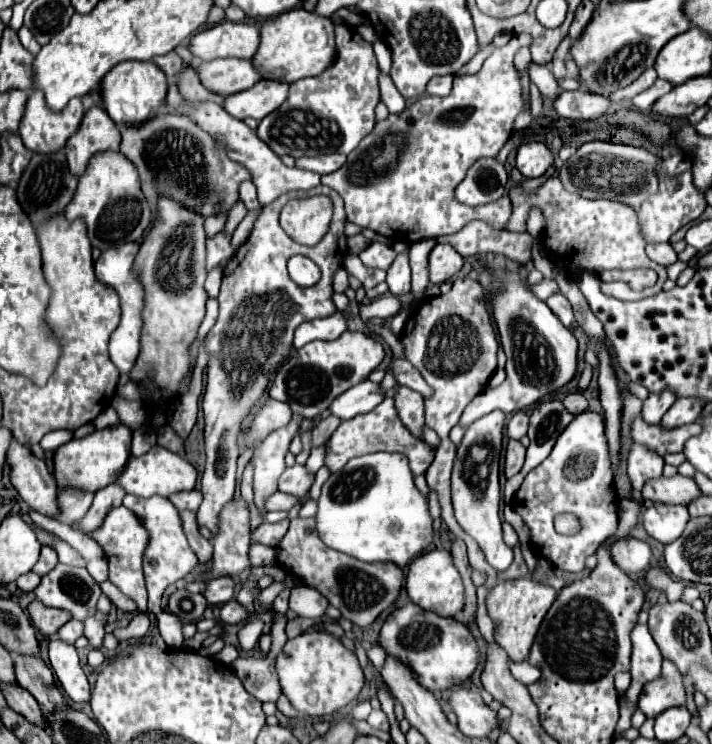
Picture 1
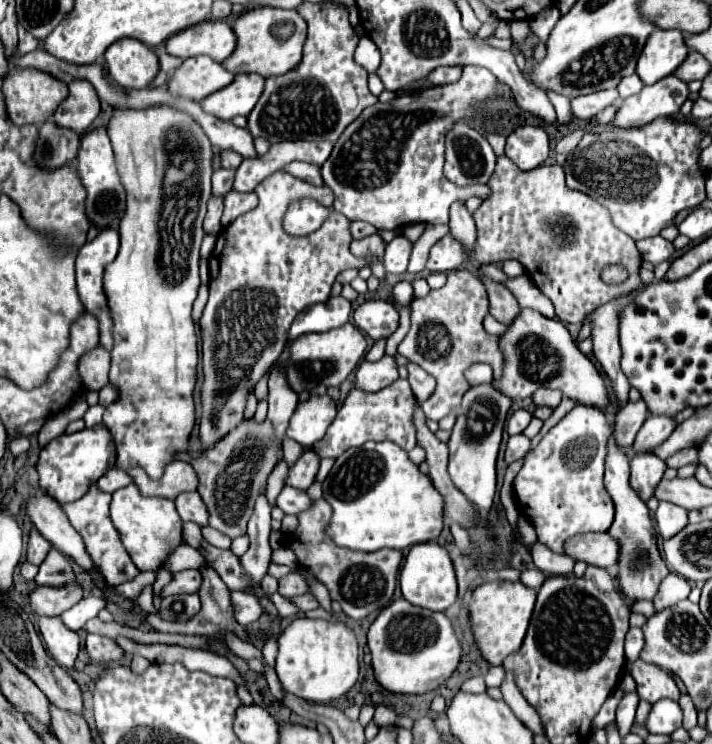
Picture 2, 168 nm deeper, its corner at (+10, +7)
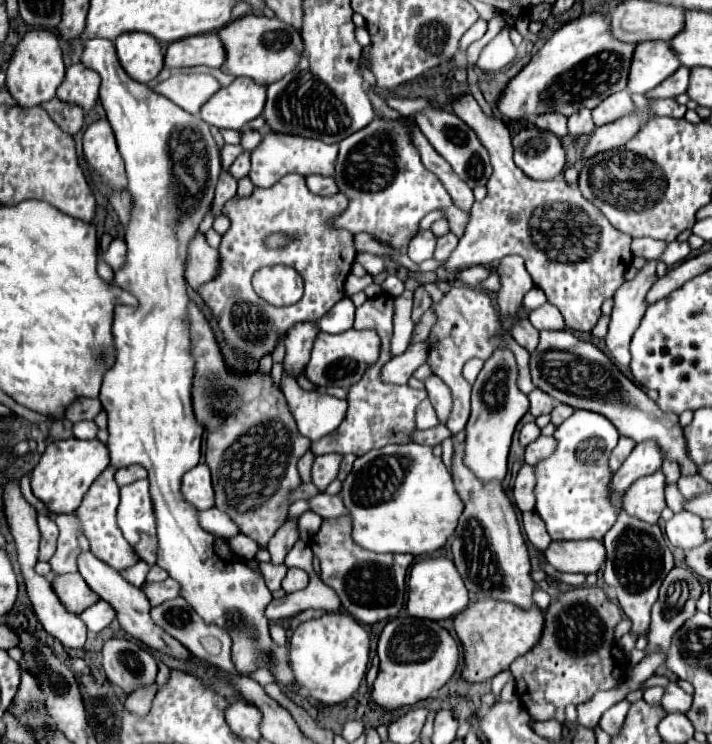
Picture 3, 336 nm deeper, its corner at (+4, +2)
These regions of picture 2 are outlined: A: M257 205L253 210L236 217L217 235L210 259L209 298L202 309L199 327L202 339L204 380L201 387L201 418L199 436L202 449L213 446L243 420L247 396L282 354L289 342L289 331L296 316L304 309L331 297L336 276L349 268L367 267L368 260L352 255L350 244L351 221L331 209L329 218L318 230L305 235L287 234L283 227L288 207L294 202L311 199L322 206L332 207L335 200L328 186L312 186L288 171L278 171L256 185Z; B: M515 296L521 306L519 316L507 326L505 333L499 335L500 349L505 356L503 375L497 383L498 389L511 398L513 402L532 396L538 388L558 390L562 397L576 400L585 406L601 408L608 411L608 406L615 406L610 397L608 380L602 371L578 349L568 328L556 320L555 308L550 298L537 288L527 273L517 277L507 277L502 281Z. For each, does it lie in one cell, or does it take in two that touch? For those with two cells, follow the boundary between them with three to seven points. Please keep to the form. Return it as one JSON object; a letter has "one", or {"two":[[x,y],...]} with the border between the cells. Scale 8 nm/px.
{"A":"one","B":{"two":[[521,309],[534,309],[545,317],[555,319]]}}

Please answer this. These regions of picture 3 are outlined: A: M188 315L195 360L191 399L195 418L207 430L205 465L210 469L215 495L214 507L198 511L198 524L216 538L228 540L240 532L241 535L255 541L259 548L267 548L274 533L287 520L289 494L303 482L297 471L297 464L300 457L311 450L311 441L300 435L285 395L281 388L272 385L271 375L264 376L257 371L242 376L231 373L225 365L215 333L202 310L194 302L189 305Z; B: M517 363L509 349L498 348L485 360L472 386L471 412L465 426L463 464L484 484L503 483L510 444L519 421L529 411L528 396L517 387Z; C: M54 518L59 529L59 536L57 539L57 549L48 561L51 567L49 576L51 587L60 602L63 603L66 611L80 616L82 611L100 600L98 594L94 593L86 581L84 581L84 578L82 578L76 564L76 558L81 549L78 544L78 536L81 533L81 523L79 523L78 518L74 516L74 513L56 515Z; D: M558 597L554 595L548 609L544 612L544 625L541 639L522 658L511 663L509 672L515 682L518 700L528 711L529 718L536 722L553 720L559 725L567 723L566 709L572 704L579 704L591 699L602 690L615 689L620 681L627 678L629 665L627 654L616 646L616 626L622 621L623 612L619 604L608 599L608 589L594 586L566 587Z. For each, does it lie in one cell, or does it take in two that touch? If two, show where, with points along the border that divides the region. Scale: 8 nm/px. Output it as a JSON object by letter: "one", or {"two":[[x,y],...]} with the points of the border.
{"A":{"two":[[215,507],[224,513],[237,526],[239,531]]},"B":"one","C":{"two":[[77,572],[57,574],[50,579]]},"D":"one"}

